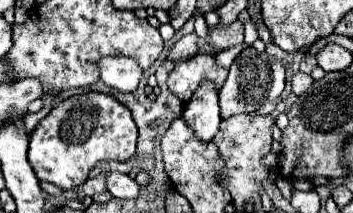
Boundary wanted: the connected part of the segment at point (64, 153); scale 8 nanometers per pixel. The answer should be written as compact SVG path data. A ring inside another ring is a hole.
M87 91L61 101L37 123L29 141L29 163L39 181L75 189L87 181L97 161L129 161L135 155L135 143L137 125L131 111L113 95Z

